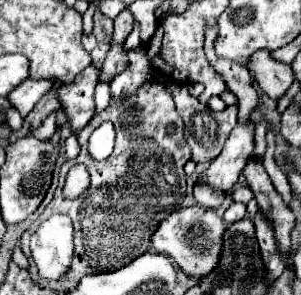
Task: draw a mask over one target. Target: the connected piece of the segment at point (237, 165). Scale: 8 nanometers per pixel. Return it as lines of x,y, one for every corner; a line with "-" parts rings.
236,124
230,138
224,144
220,156
216,156
210,166
200,174
198,182
206,184
212,190
228,192
238,182
238,176
252,156
254,150
254,124

